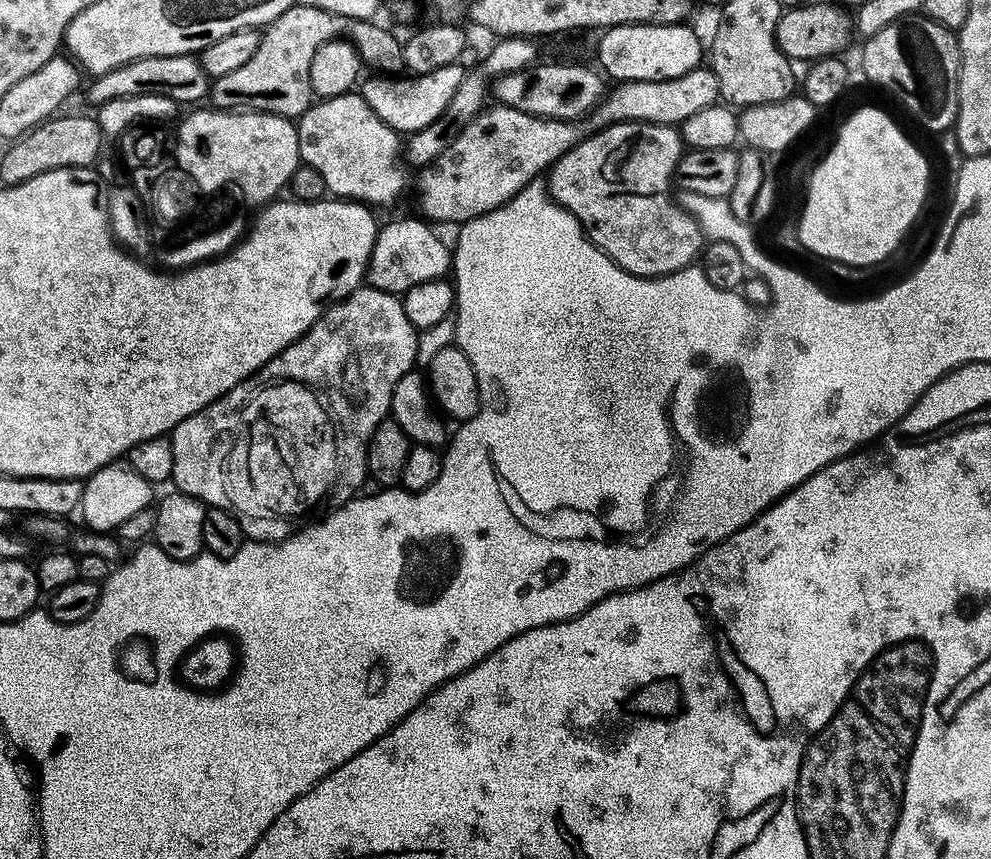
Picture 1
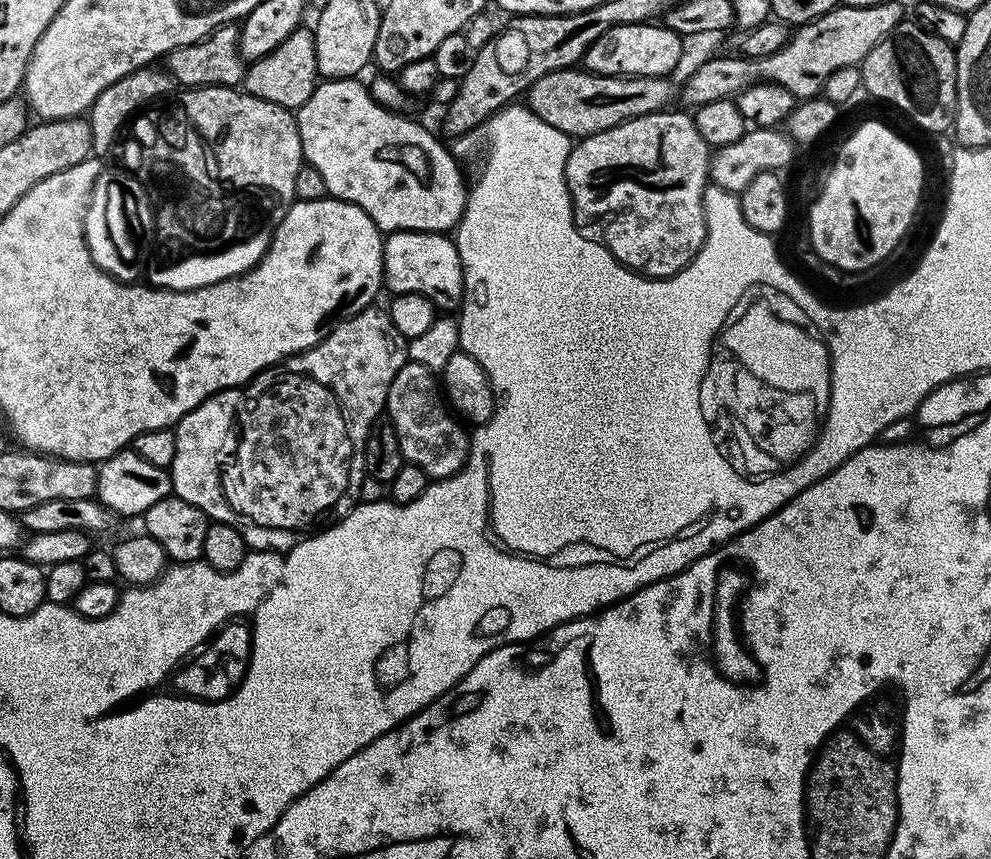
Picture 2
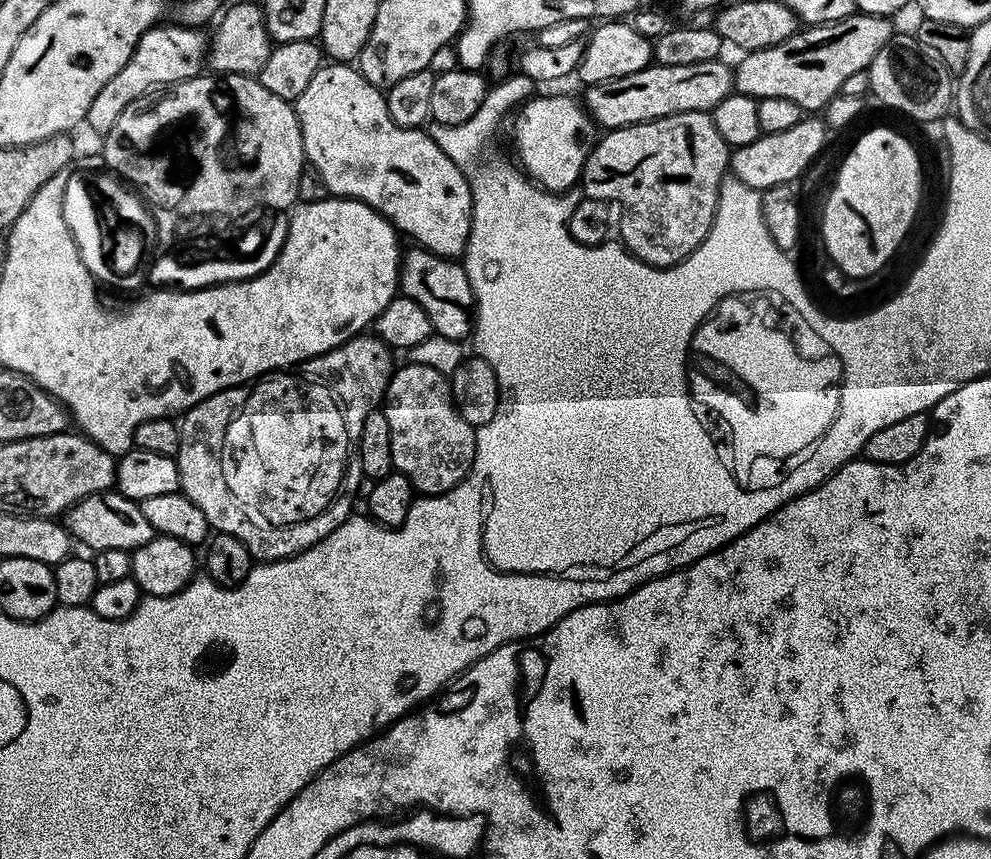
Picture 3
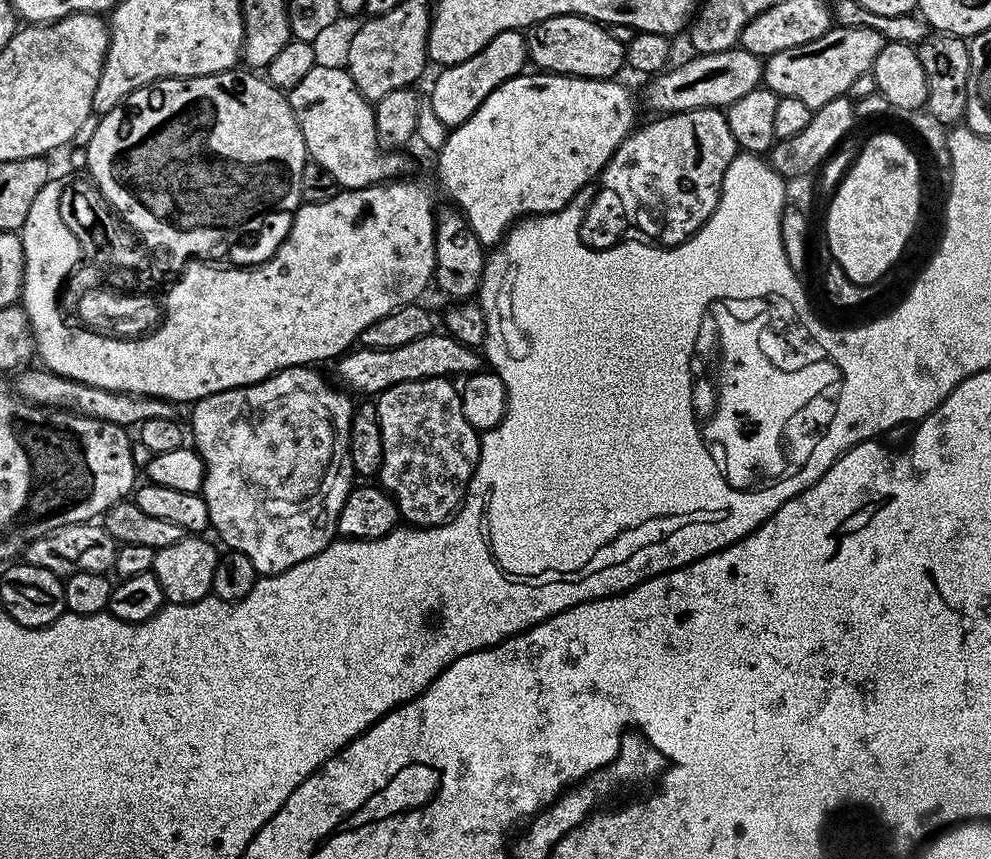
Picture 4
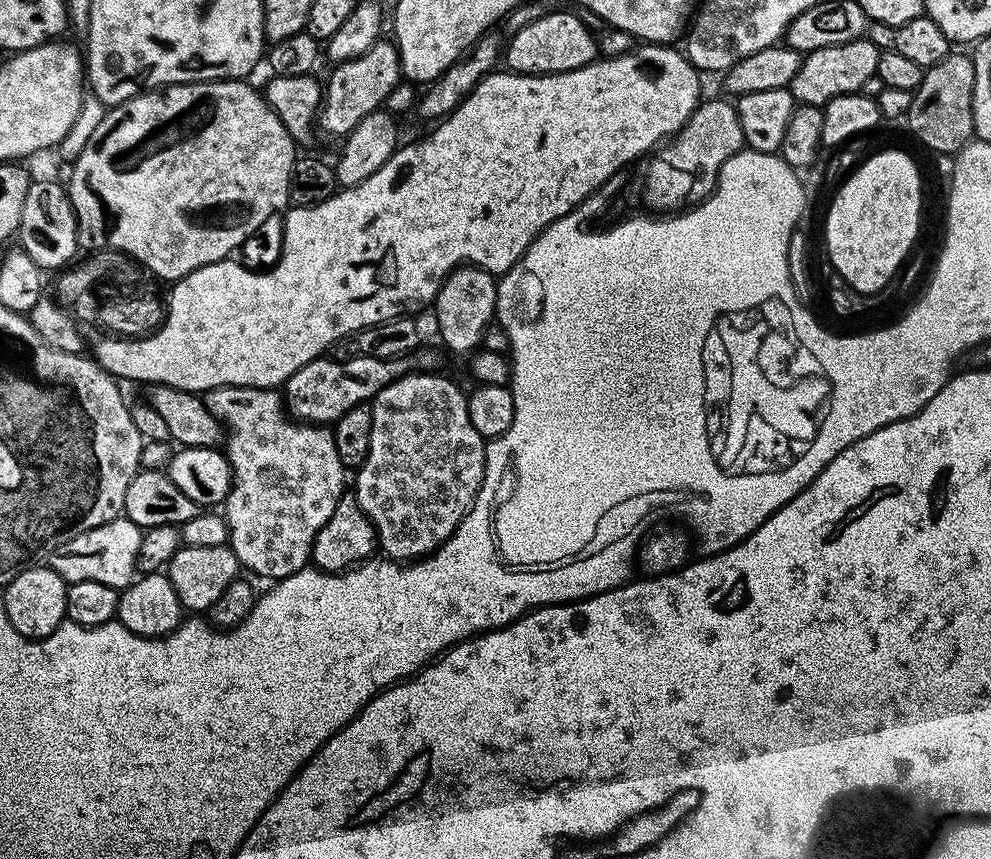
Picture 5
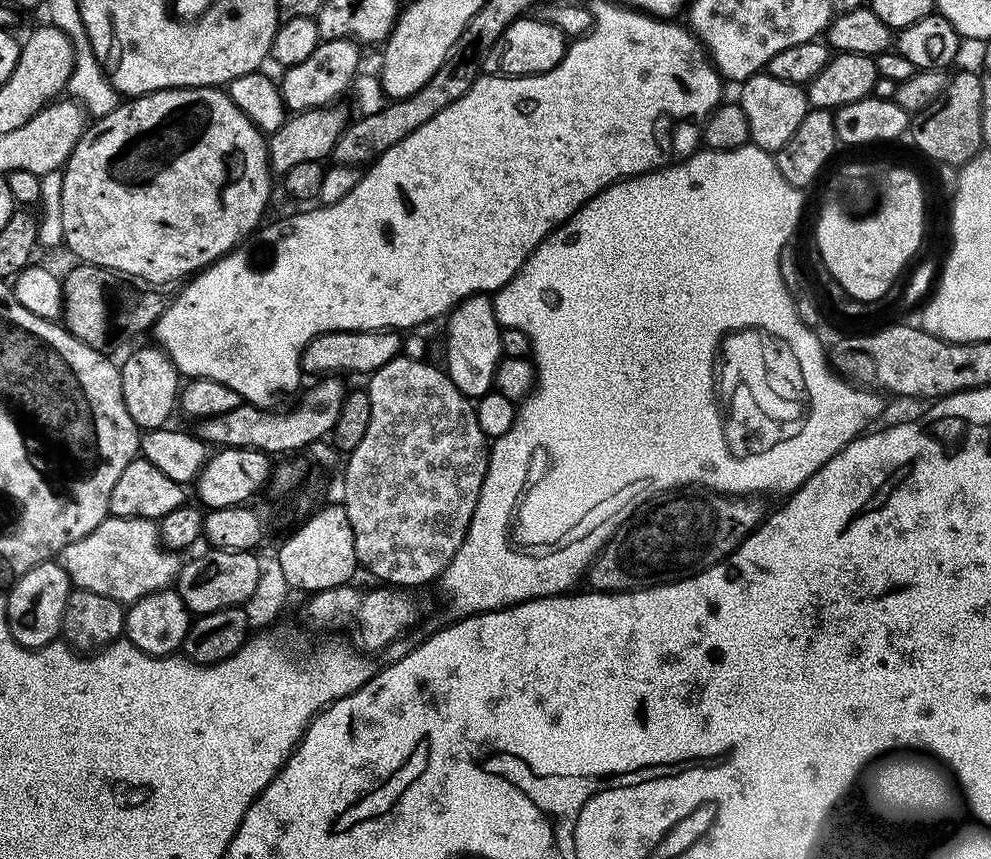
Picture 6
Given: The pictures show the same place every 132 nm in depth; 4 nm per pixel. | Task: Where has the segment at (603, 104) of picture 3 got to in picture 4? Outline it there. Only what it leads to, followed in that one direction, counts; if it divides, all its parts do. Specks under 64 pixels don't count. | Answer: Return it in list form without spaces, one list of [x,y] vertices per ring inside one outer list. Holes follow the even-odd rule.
[[[739,46],[714,54],[696,54],[685,64],[669,67],[651,77],[648,104],[660,114],[689,112],[699,108],[727,109],[750,90],[761,87],[764,78],[764,60]]]

